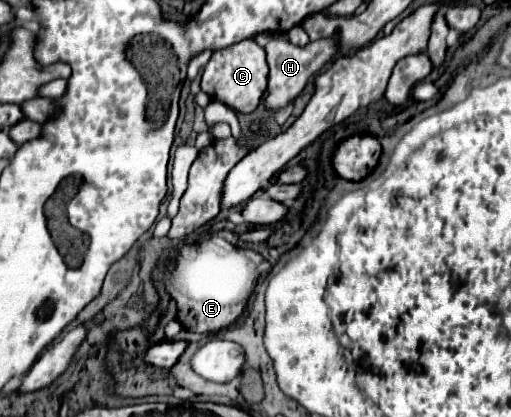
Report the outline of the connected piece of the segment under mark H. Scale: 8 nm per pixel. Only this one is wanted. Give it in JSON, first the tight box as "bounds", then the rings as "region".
{"bounds":[264,39,338,111],"region":[[[272,39],[264,49],[266,49],[268,65],[270,65],[268,89],[266,89],[264,105],[270,111],[278,111],[278,109],[284,109],[284,107],[288,107],[290,103],[296,101],[296,97],[304,91],[304,87],[308,85],[308,81],[318,71],[322,71],[322,67],[336,55],[338,45],[336,45],[336,39],[320,39],[320,41],[308,43],[306,47],[294,47],[290,41]]]}

